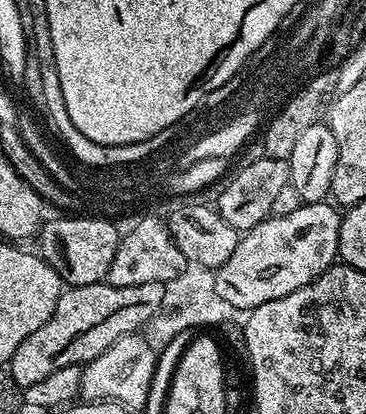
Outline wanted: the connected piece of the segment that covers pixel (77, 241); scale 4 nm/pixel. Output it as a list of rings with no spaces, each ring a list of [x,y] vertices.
[[[75,217],[48,218],[39,228],[37,236],[38,254],[59,274],[67,287],[93,285],[106,280],[109,265],[113,265],[113,253],[121,238],[118,231],[107,219],[71,219]]]

